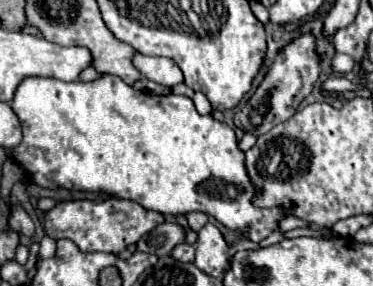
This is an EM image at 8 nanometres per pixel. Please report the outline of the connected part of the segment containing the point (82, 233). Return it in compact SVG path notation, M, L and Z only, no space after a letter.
M108 197L104 201L76 199L76 201L60 201L56 203L44 217L44 235L52 239L70 239L84 253L120 253L128 245L136 243L144 233L152 231L156 225L164 221L162 213L148 211L134 201L124 201L118 197Z

